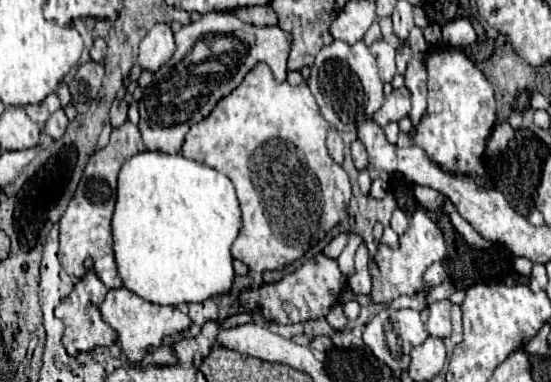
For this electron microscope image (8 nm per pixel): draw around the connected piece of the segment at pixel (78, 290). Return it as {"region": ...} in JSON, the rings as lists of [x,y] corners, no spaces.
{"region":[[[90,269],[72,289],[72,293],[56,307],[56,317],[64,321],[64,335],[62,343],[68,351],[68,355],[78,355],[84,351],[92,351],[94,347],[110,347],[116,343],[116,331],[102,319],[100,315],[100,303],[104,301],[108,293],[108,287],[96,277],[96,273]]]}

